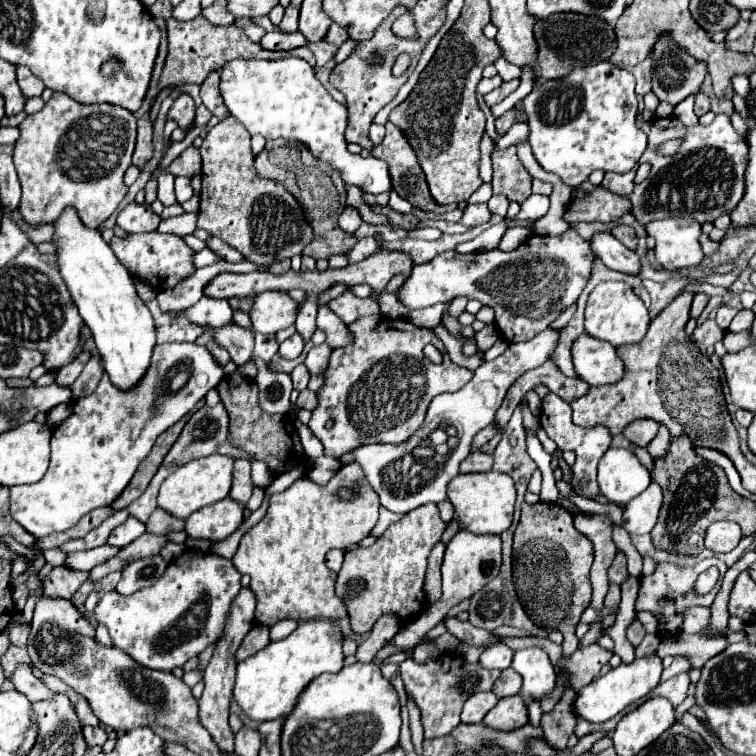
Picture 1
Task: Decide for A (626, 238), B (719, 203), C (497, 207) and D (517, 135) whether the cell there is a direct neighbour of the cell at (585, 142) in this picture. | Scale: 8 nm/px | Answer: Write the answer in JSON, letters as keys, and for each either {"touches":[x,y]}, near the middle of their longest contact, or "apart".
{"A":"apart","B":{"touches":[646,140]},"C":"apart","D":{"touches":[529,131]}}

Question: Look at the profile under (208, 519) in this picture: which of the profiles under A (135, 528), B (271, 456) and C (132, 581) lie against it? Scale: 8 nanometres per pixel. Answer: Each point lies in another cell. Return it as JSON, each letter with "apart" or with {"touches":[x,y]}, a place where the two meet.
{"A":"apart","B":"apart","C":"apart"}

